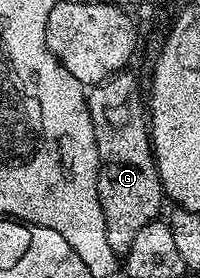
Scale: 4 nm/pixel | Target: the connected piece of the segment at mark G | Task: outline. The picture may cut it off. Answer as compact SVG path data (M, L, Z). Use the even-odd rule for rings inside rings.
M124 71L94 86L88 92L87 106L97 139L97 195L101 199L101 211L105 211L105 235L109 238L111 250L125 255L129 247L133 247L137 231L162 214L159 212L165 202L163 184L155 170L145 93L139 90L139 81L131 71Z

